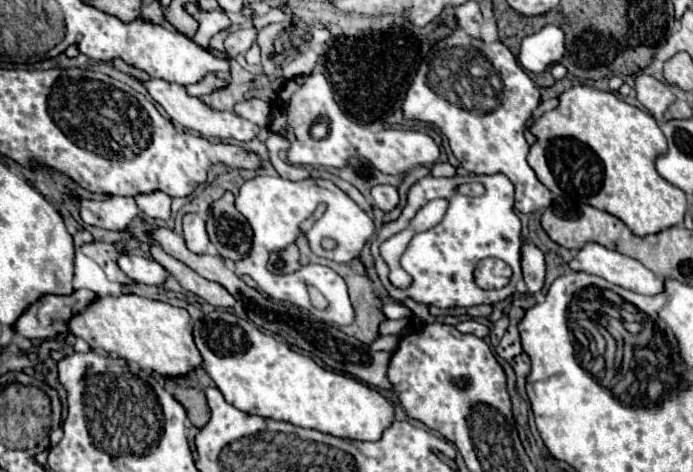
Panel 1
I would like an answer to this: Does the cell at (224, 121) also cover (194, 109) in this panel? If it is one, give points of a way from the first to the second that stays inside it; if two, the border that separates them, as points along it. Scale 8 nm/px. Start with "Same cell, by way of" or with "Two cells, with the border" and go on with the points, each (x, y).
Same cell, by way of (209, 118)

